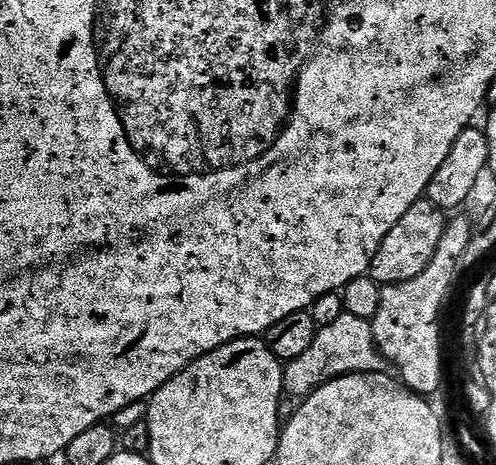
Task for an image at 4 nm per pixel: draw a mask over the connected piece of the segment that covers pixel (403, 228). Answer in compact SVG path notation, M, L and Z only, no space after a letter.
M424 199L413 203L413 207L409 207L409 211L401 215L401 223L397 223L393 231L385 235L381 247L377 247L377 255L373 255L369 276L380 287L417 279L417 275L421 275L421 271L429 267L433 255L437 255L437 243L441 243L441 235L445 235L448 220L448 214L432 201Z

